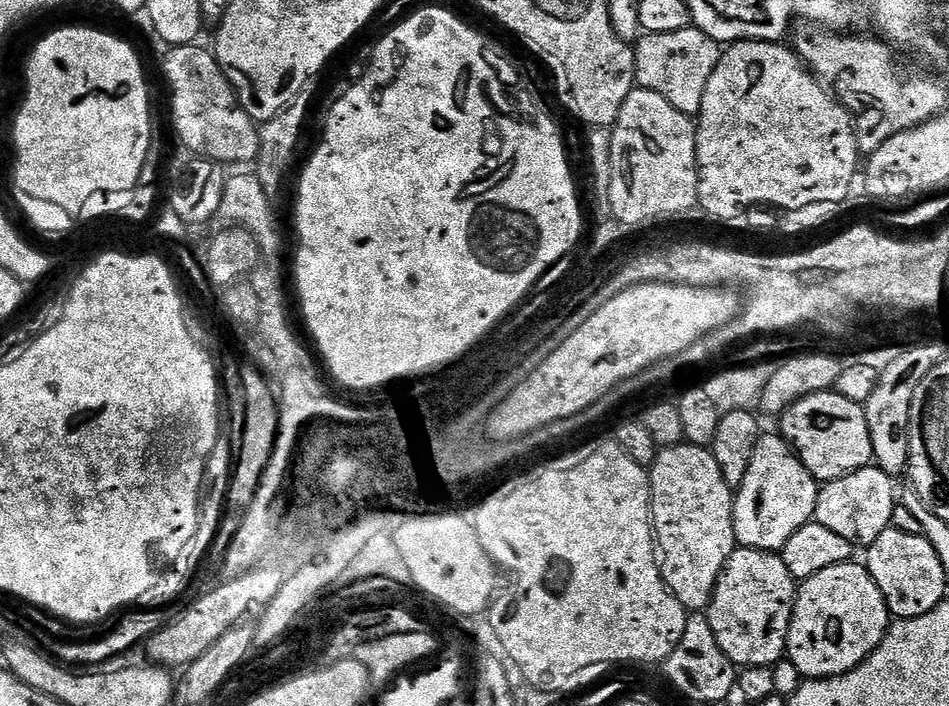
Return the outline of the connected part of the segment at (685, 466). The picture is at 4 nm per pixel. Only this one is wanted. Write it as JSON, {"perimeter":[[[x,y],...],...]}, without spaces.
{"perimeter":[[[687,442],[663,449],[650,469],[652,481],[652,523],[662,553],[662,571],[668,588],[689,613],[707,609],[726,562],[738,545],[734,534],[734,489],[722,478],[722,470],[708,448]]]}

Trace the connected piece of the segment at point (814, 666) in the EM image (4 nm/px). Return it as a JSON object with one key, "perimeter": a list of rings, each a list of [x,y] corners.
{"perimeter":[[[849,562],[830,566],[799,585],[796,604],[792,608],[792,621],[788,631],[787,659],[798,666],[801,677],[824,680],[828,676],[841,676],[854,670],[870,655],[888,633],[890,613],[882,590],[874,582],[863,563]]]}

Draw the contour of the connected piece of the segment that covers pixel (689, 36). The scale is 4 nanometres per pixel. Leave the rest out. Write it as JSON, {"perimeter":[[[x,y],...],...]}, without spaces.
{"perimeter":[[[693,26],[674,30],[670,34],[650,32],[641,35],[634,47],[637,85],[654,90],[654,94],[662,94],[662,98],[666,98],[674,110],[682,110],[682,114],[693,118],[699,117],[710,74],[714,74],[720,61],[721,45],[711,40],[701,28]]]}

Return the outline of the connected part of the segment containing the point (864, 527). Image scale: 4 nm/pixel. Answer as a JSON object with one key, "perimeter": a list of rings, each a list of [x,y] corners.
{"perimeter":[[[869,466],[846,474],[837,480],[829,480],[820,488],[816,503],[815,523],[834,530],[834,534],[846,538],[854,546],[867,546],[882,534],[882,530],[892,527],[892,515],[898,506],[897,481],[882,469]]]}

